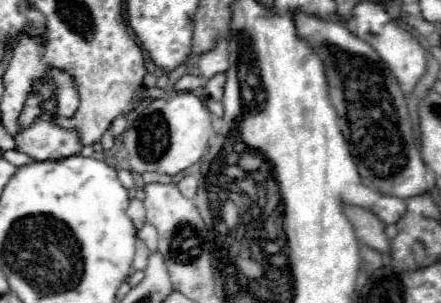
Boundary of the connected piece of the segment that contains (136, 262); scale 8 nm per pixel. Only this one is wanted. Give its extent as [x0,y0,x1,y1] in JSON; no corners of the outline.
[133,241,149,271]

